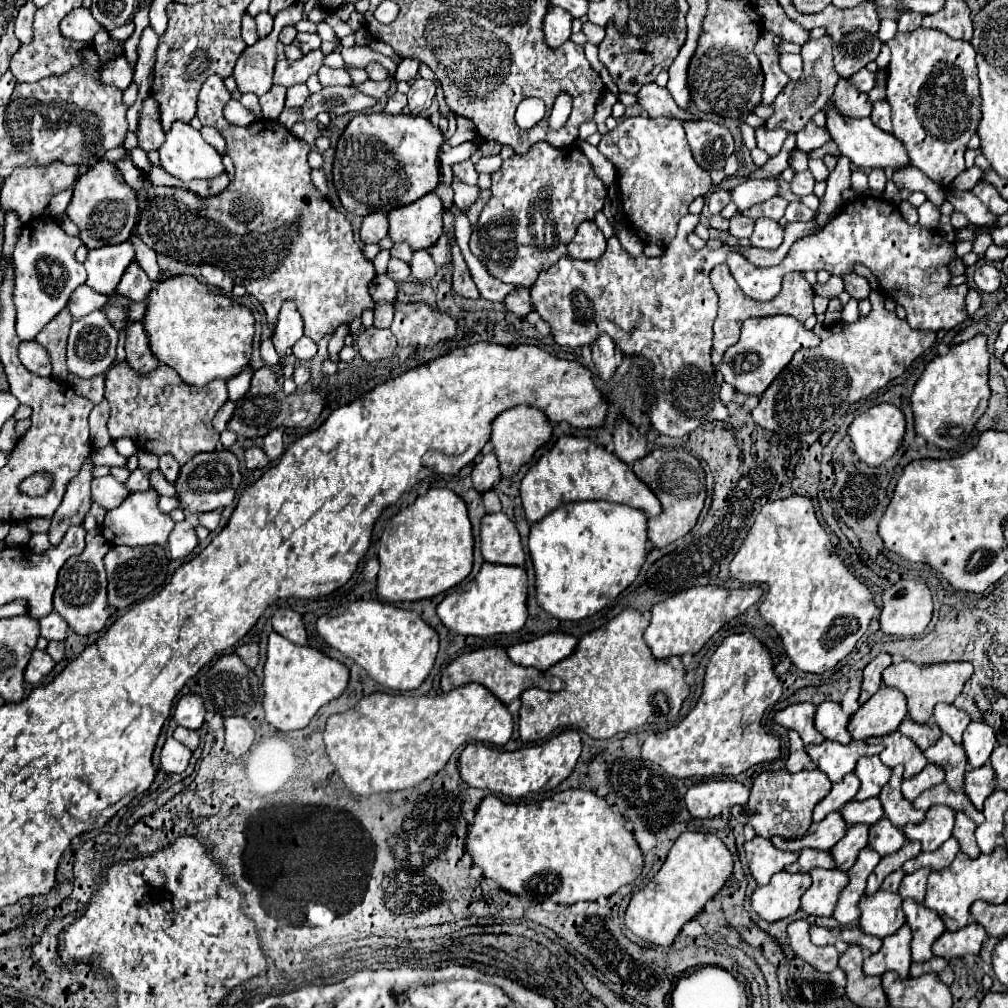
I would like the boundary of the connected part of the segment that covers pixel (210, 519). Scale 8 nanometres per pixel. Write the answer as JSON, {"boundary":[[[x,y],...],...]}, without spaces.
{"boundary":[[[205,512],[205,514],[201,514],[201,524],[203,526],[207,526],[209,530],[217,530],[217,526],[219,526],[219,520],[221,520],[221,512]]]}

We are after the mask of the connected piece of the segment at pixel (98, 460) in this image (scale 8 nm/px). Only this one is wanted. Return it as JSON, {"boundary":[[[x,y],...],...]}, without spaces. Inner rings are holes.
{"boundary":[[[113,442],[109,444],[109,446],[105,446],[105,448],[101,448],[101,450],[93,450],[93,454],[91,454],[91,458],[93,458],[93,462],[95,462],[95,466],[101,466],[101,464],[105,464],[108,467],[126,467],[127,459],[123,458],[119,452],[117,452],[117,448],[113,446]]]}

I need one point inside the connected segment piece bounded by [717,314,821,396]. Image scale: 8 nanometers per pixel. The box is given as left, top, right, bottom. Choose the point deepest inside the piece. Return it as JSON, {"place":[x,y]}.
{"place":[767,344]}

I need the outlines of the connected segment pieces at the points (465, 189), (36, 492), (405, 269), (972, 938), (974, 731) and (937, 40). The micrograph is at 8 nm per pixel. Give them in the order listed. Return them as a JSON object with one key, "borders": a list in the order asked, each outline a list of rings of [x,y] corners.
{"borders":[[[[455,176],[452,181],[452,189],[454,192],[454,203],[461,212],[467,212],[467,208],[477,200],[479,196],[479,186],[467,186],[459,182],[459,178]]],[[[41,472],[41,474],[33,474],[29,478],[25,478],[21,482],[21,494],[29,494],[29,496],[41,496],[41,494],[47,494],[49,492],[49,486],[51,486],[51,476],[47,472]]],[[[391,258],[389,260],[389,268],[387,268],[387,276],[393,278],[395,282],[405,282],[409,278],[411,270],[409,270],[409,264],[397,260],[397,258]]],[[[969,922],[957,932],[945,930],[933,944],[933,954],[941,958],[961,958],[967,954],[979,954],[985,940],[985,930],[977,922]]],[[[971,722],[963,734],[963,748],[973,768],[985,766],[997,744],[995,730],[987,722]]],[[[929,28],[897,32],[887,44],[893,54],[887,68],[887,102],[891,104],[893,136],[905,144],[911,166],[949,190],[953,180],[965,170],[963,154],[981,120],[975,50],[965,40],[953,40]]]]}

